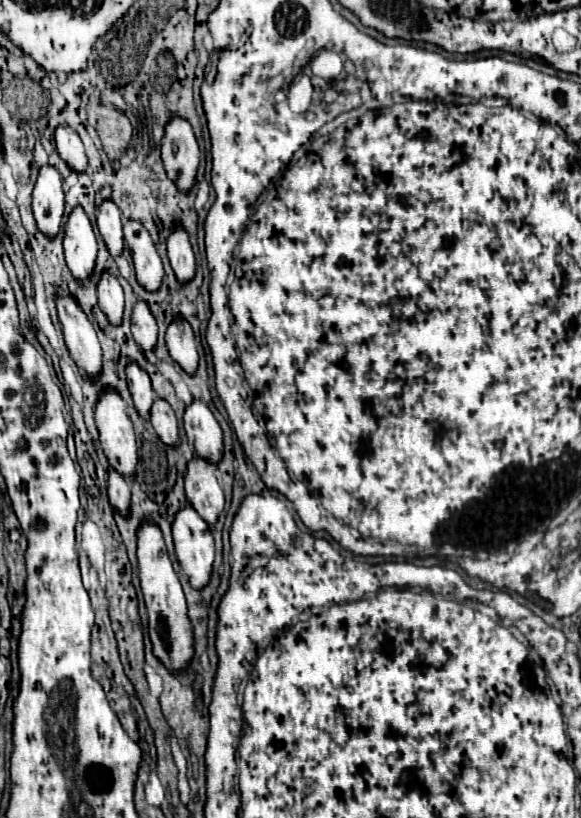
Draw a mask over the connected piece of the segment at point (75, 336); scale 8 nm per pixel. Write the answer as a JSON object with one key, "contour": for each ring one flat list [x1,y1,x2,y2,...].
{"contour":[[58,297,56,309,64,329,66,347,74,363,86,373,88,379,98,377,102,371,102,349,88,317,82,313,74,297]]}

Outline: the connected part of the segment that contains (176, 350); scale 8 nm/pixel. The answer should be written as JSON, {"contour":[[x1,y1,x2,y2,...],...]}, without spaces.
{"contour":[[174,321,166,331,166,345,170,357,188,373,194,375,198,369,198,349,192,327,188,321]]}

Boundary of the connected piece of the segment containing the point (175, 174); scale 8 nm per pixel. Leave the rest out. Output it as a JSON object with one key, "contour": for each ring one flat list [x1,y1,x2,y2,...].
{"contour":[[180,117,168,121,162,139,162,161,178,191,188,193,196,183,196,171,200,165,200,149,188,121]]}

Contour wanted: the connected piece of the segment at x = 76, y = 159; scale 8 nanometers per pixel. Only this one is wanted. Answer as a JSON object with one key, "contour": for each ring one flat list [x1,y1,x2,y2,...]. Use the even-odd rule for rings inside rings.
{"contour":[[58,127,56,129,56,149,62,157,62,161,76,173,84,173,88,169,88,159,84,153,84,145,72,129]]}

